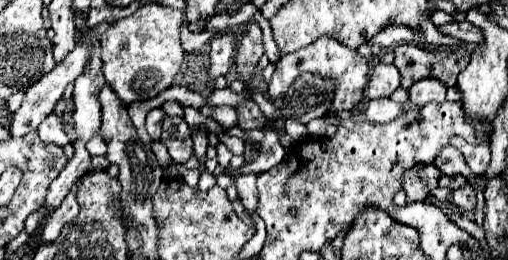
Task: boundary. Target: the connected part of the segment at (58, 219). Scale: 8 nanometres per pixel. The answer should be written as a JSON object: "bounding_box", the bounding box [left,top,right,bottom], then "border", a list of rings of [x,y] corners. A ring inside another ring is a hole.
{"bounding_box":[41,179,79,243],"border":[[[79,179],[77,183],[71,187],[71,193],[63,199],[63,203],[51,211],[51,217],[47,219],[45,227],[43,227],[43,237],[41,237],[41,243],[51,243],[59,237],[59,231],[65,223],[73,221],[77,217],[77,211],[79,211],[79,205],[77,205],[77,189],[79,189]]]}

